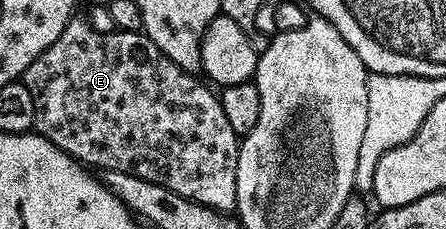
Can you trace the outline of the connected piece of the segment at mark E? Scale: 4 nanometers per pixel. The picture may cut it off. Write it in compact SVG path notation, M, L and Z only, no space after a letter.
M72 17L65 25L61 37L57 37L57 41L53 41L53 45L49 45L49 49L45 49L45 53L41 53L41 57L37 57L37 61L33 61L33 65L29 65L29 69L25 69L21 81L29 89L29 93L33 93L34 130L38 134L44 135L49 141L53 141L53 145L57 145L57 149L61 149L67 155L72 155L74 159L78 159L88 168L99 167L98 169L103 171L133 173L133 177L153 181L189 201L212 207L220 213L231 213L235 211L237 201L237 157L241 137L237 133L233 133L233 128L225 117L225 109L221 105L219 95L211 92L212 88L202 78L199 78L200 80L195 78L199 77L190 71L181 69L173 61L169 61L169 57L165 57L165 53L161 53L161 49L157 49L157 45L153 45L153 41L145 33L118 29L109 33L97 33L89 26L86 18Z

